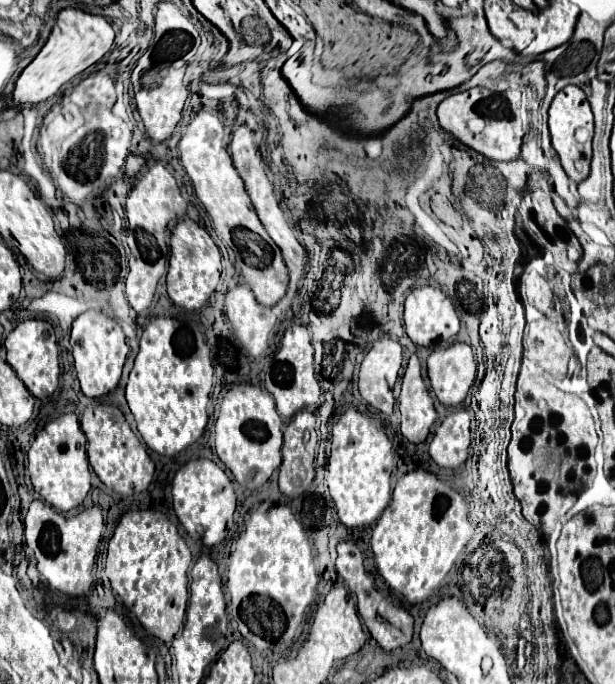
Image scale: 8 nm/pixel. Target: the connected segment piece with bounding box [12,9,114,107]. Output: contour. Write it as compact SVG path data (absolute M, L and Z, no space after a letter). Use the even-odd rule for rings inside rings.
M62 9L56 17L56 25L42 47L42 51L30 61L30 65L20 73L14 85L12 101L16 107L22 107L26 103L38 105L52 97L64 83L68 83L72 77L100 61L114 43L114 29L112 25L100 17L90 15L80 9Z

